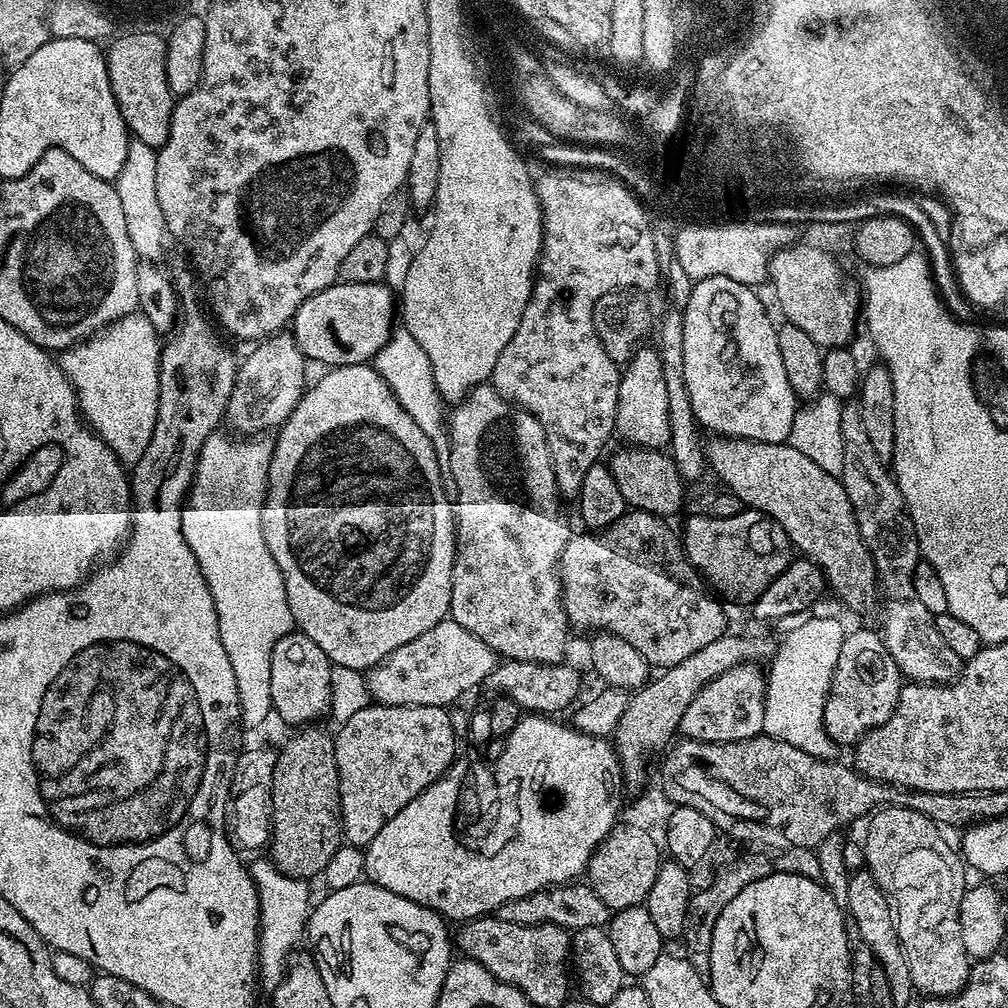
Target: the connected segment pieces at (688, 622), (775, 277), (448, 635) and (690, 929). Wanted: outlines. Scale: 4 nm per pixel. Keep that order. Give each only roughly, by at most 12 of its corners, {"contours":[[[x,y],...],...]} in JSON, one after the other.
{"contours":[[[665,517],[572,535],[573,629],[660,670],[729,631]],[[828,252],[771,256],[780,312],[822,350],[851,345],[856,300]],[[445,618],[367,669],[386,706],[452,706],[497,663]],[[762,854],[724,863],[687,907],[683,951],[711,983],[710,943],[730,898],[768,877]]]}

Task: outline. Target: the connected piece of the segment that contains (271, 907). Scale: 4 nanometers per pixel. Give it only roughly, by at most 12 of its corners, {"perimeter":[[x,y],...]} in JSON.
{"perimeter":[[269,857],[249,863],[259,892],[258,980],[270,994],[305,935],[307,881]]}

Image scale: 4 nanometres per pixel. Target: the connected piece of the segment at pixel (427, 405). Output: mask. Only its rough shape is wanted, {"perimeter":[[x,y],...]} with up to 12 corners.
{"perimeter":[[402,326],[376,373],[447,461],[446,408],[430,358]]}

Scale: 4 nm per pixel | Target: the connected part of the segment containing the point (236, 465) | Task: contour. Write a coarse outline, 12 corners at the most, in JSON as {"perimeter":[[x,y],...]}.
{"perimeter":[[215,432],[181,512],[238,682],[271,717],[295,624],[262,509],[273,441]]}

